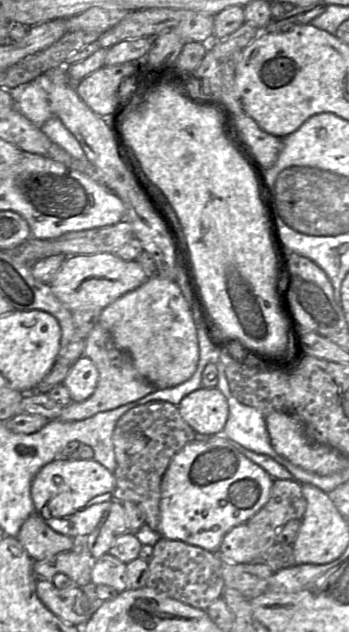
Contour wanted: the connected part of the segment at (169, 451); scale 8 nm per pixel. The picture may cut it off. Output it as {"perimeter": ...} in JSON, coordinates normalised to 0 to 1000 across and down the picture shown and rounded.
{"perimeter":[[[441,633],[370,647],[338,663],[321,688],[332,723],[332,742],[324,748],[330,755],[327,791],[347,796],[358,793],[387,796],[410,810],[415,828],[453,842],[464,756],[496,722],[539,699],[559,695],[562,684],[519,660],[510,641]]]}

